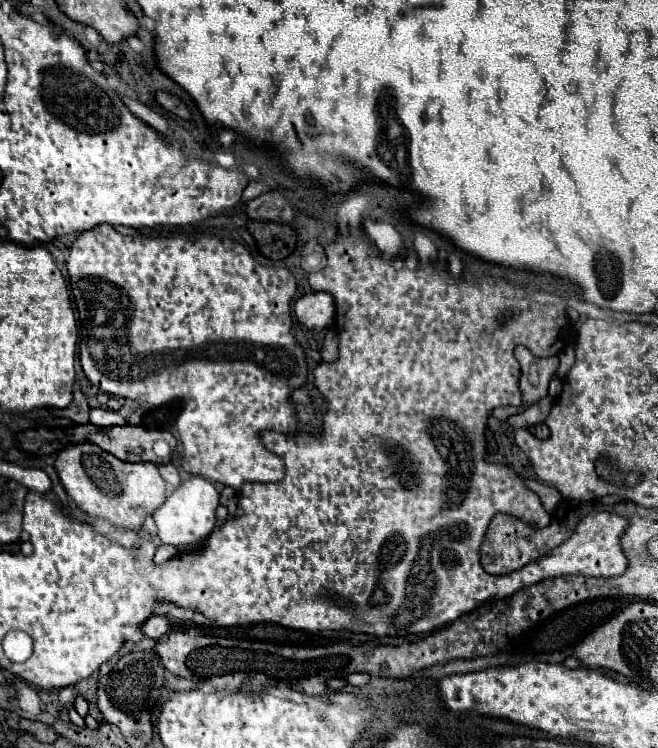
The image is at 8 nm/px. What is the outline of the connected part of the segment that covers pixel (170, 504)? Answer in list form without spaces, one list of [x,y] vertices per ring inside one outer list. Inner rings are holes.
[[[191,476],[181,482],[179,488],[171,492],[171,496],[153,512],[153,520],[157,524],[157,536],[163,544],[179,546],[193,544],[203,540],[215,526],[215,510],[219,506],[217,488],[203,476]]]

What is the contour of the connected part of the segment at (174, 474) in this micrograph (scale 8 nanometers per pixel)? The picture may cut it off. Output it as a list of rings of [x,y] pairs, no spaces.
[[[167,462],[167,464],[159,464],[159,472],[161,472],[161,476],[163,476],[163,480],[169,484],[169,486],[179,486],[179,482],[181,482],[181,478],[179,478],[179,472],[177,472],[177,468],[171,464],[171,462]]]

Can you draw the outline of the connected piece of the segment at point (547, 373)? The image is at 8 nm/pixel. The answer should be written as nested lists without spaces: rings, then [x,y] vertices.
[[[519,346],[515,350],[515,356],[521,364],[521,392],[523,392],[523,406],[529,408],[535,402],[539,402],[543,396],[547,396],[547,386],[551,376],[555,374],[559,366],[559,358],[535,358],[525,346]]]

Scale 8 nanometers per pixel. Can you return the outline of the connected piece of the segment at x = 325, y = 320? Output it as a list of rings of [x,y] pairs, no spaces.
[[[312,292],[298,298],[293,309],[297,320],[309,330],[321,330],[334,323],[334,300],[325,292]]]

